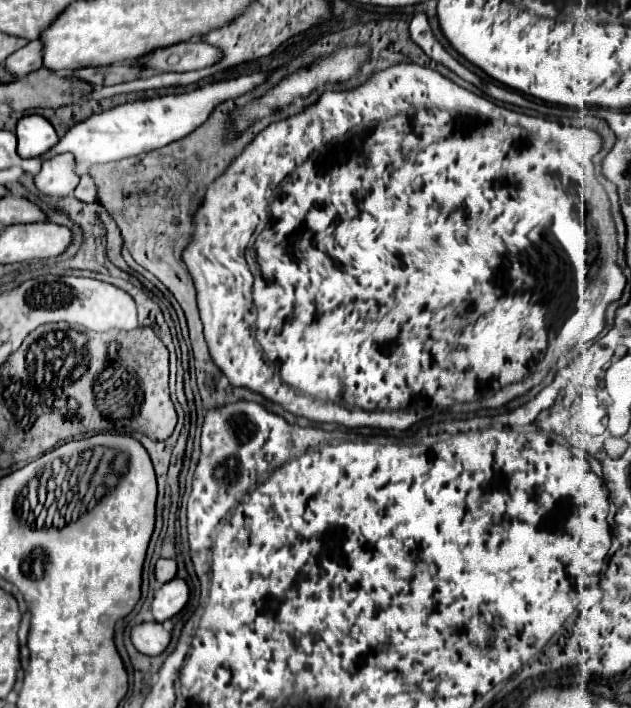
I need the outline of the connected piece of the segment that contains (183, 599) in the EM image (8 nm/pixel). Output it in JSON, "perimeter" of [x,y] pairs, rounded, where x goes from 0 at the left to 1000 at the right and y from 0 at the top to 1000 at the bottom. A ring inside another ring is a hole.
{"perimeter":[[[274,816],[271,822],[258,825],[239,850],[239,867],[246,879],[261,879],[268,873],[274,873],[300,847],[300,831],[293,825],[293,819]]]}

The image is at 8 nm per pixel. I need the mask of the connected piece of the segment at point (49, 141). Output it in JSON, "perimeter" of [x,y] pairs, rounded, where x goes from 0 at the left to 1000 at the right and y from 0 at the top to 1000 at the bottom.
{"perimeter":[[[62,161],[36,164],[27,172],[24,189],[27,189],[27,215],[36,223],[52,223],[52,220],[71,218],[94,198],[81,172]]]}

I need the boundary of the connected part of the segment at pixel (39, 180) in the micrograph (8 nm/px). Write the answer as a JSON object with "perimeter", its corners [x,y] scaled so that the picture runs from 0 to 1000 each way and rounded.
{"perimeter":[[[94,218],[74,229],[68,229],[65,243],[52,251],[59,268],[81,280],[116,277],[119,263],[125,260],[125,249],[119,246],[119,226],[113,218]]]}

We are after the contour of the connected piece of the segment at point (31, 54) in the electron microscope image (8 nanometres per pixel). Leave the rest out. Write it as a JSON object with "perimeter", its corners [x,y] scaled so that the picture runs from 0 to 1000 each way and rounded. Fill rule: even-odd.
{"perimeter":[[[52,56],[43,65],[36,65],[33,71],[21,73],[17,82],[11,82],[5,88],[5,93],[24,110],[33,110],[33,107],[43,107],[46,102],[62,99],[68,93],[68,88],[65,88],[65,59]]]}

